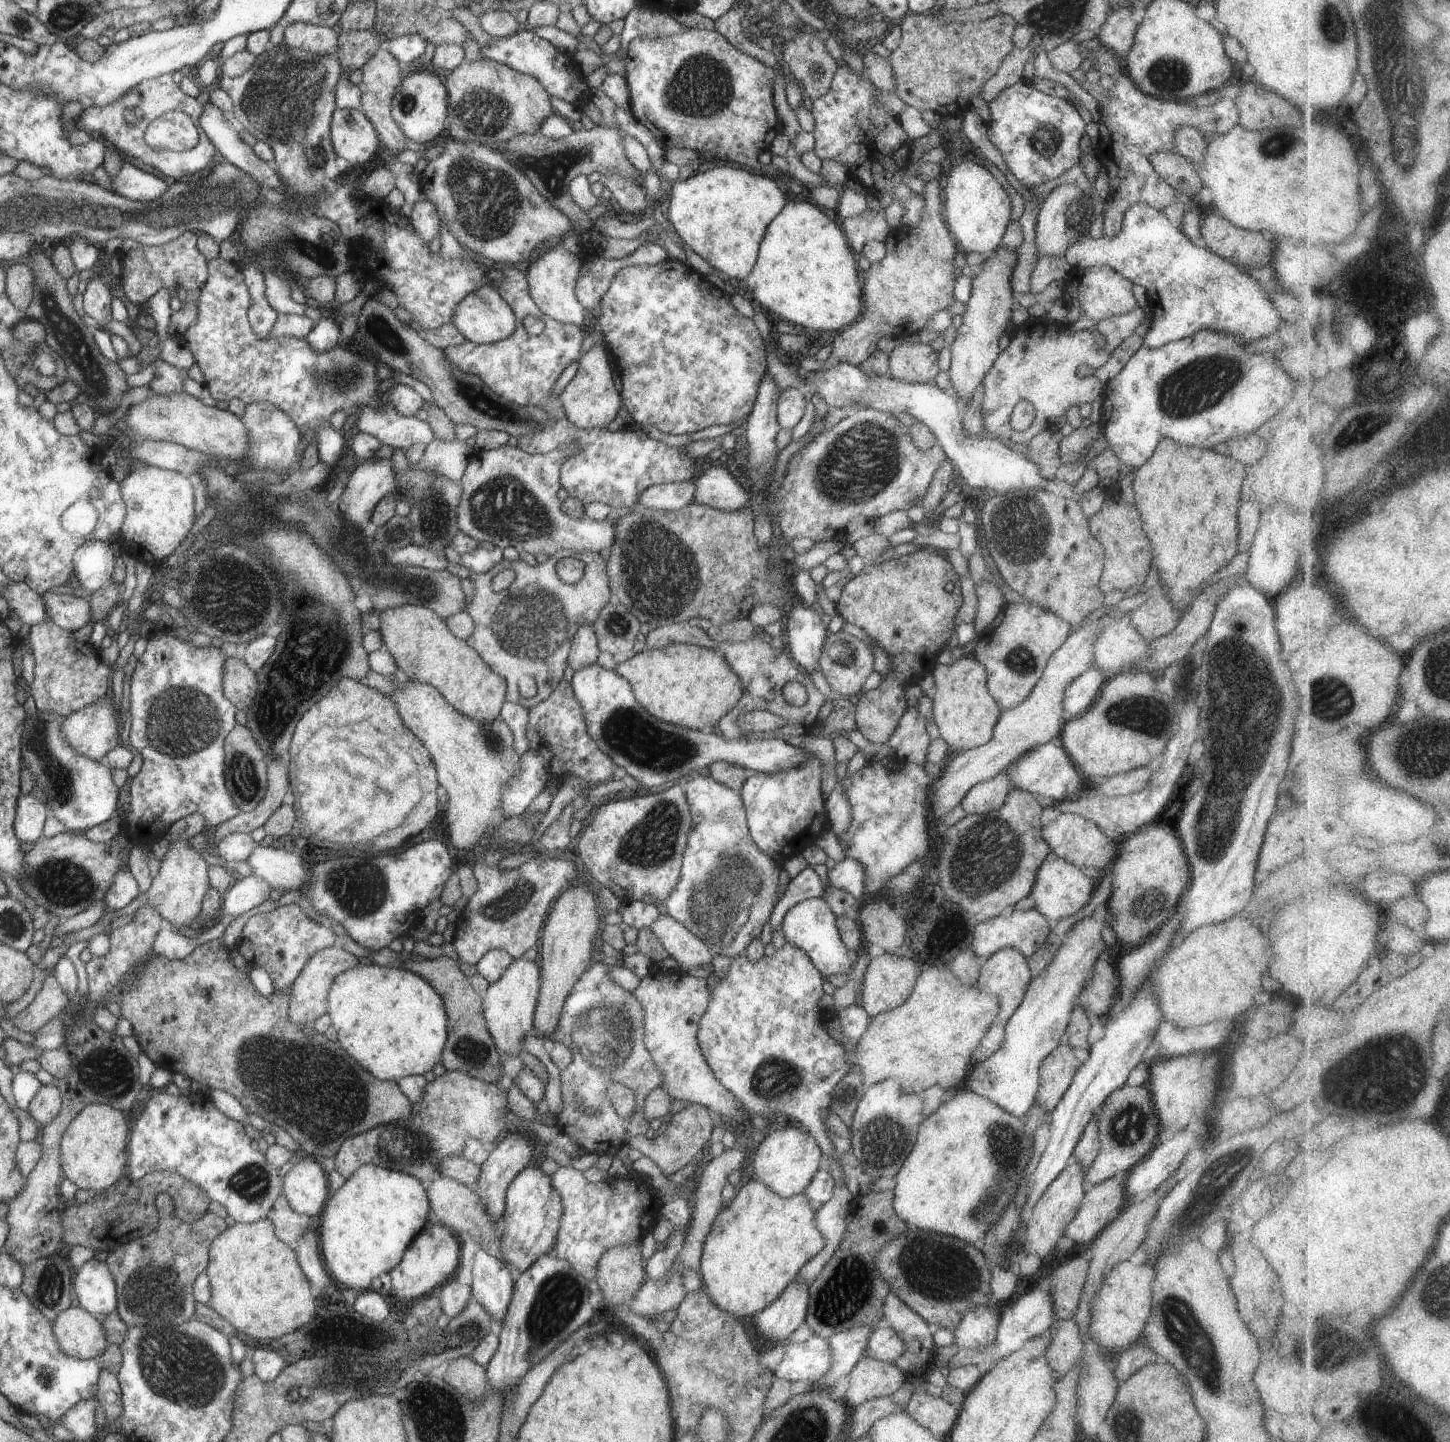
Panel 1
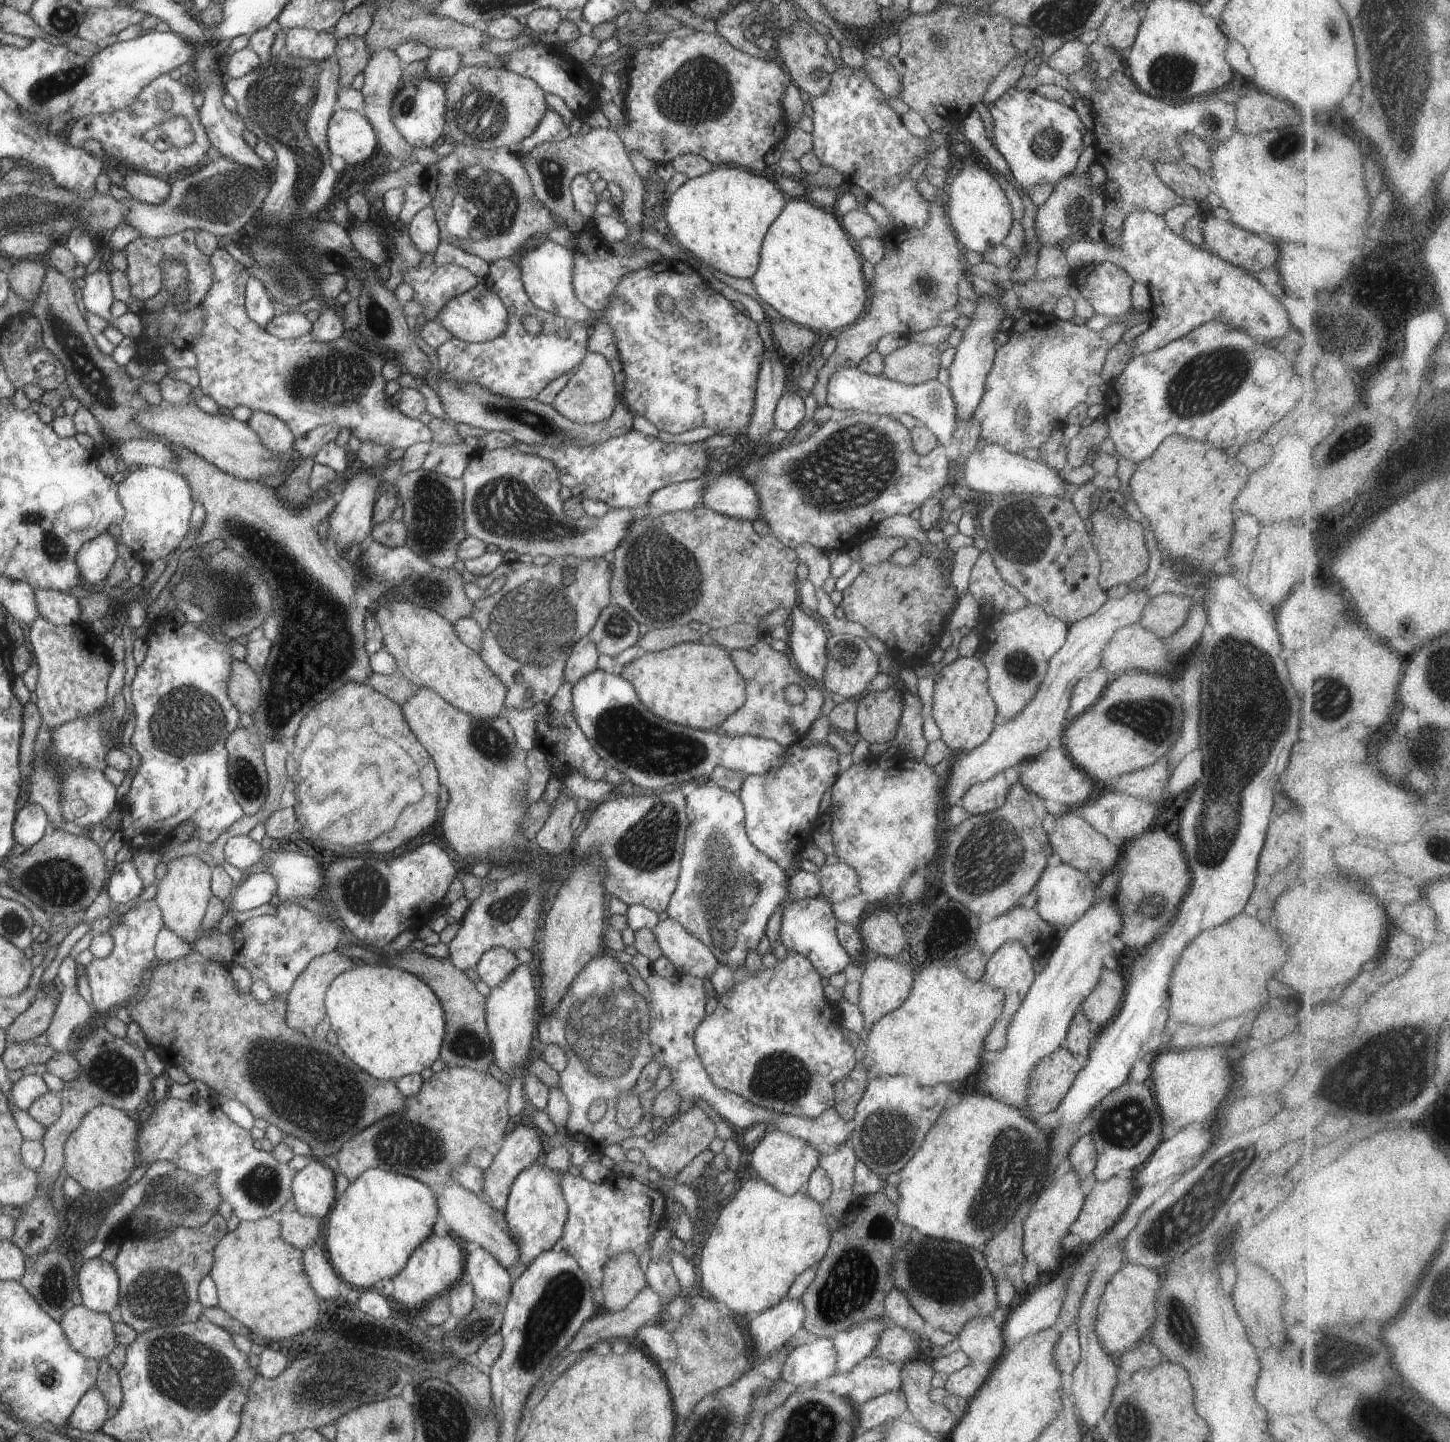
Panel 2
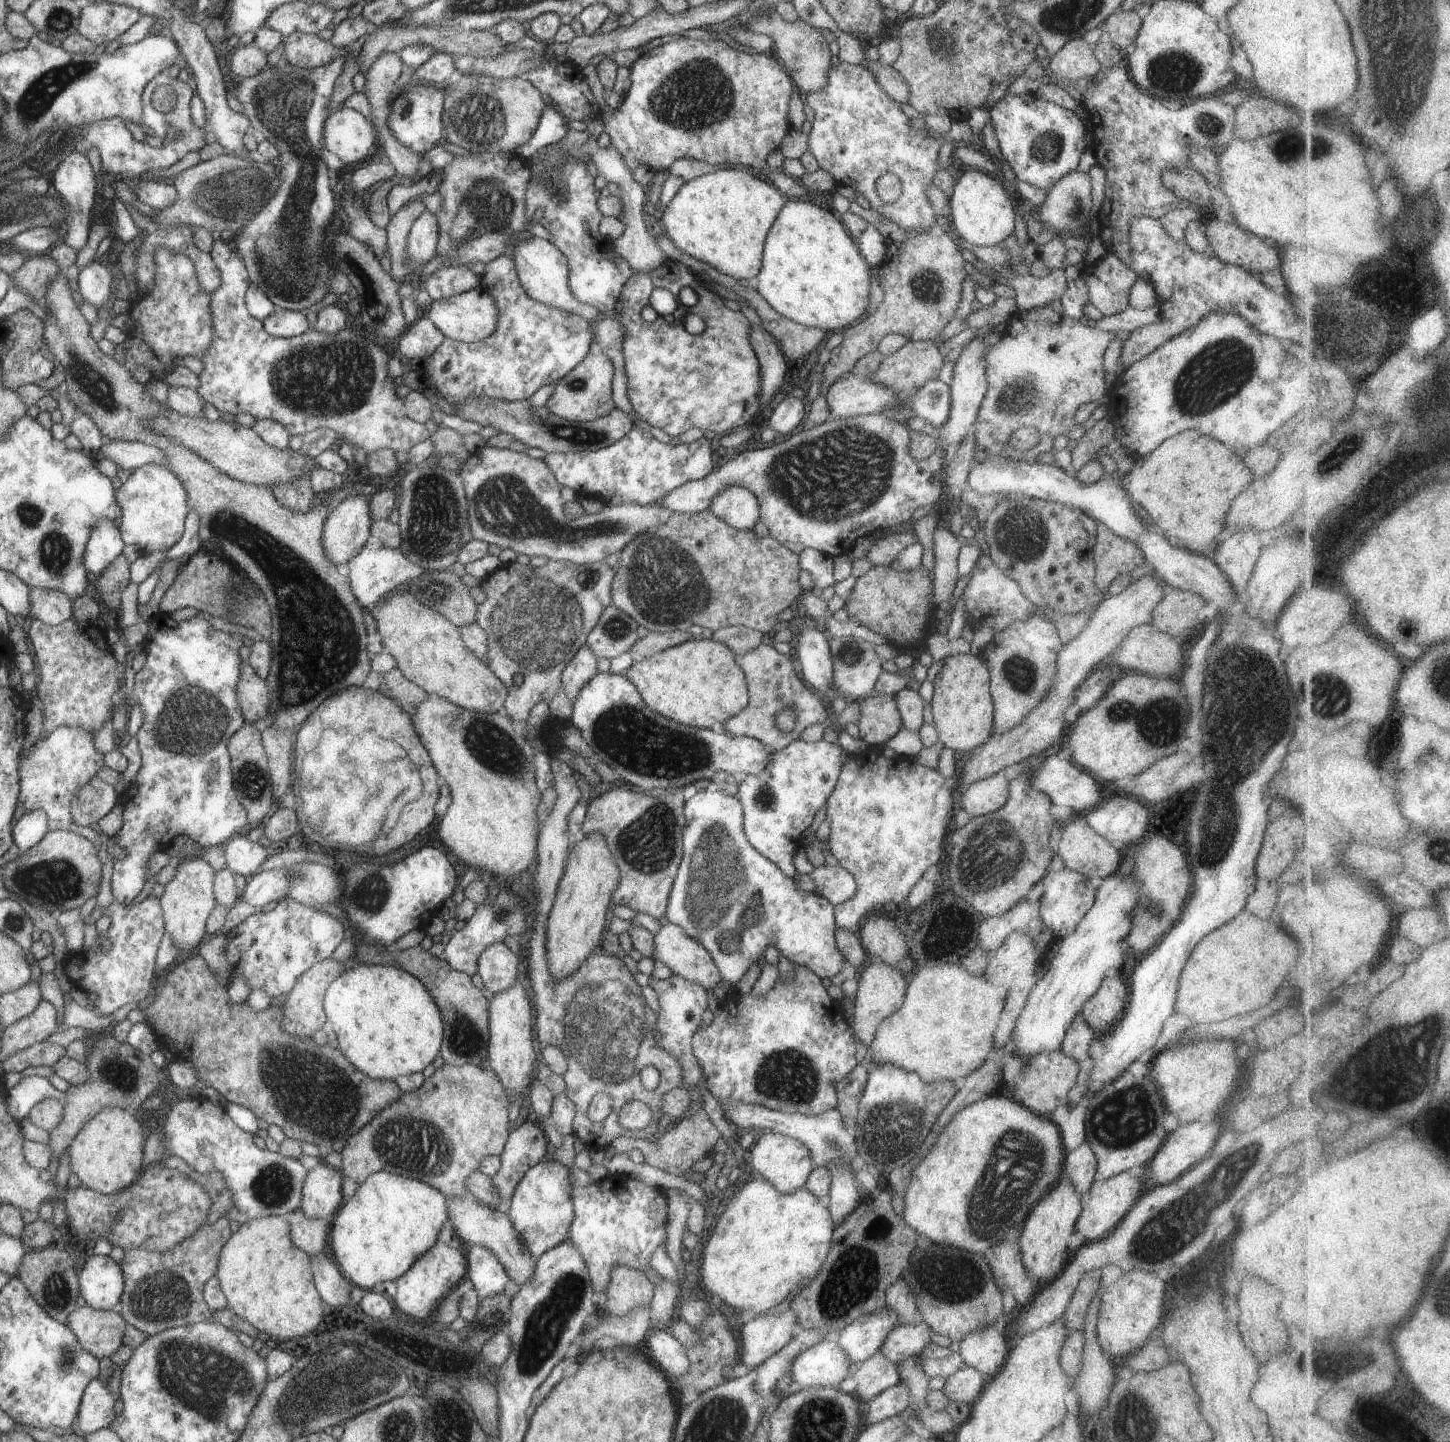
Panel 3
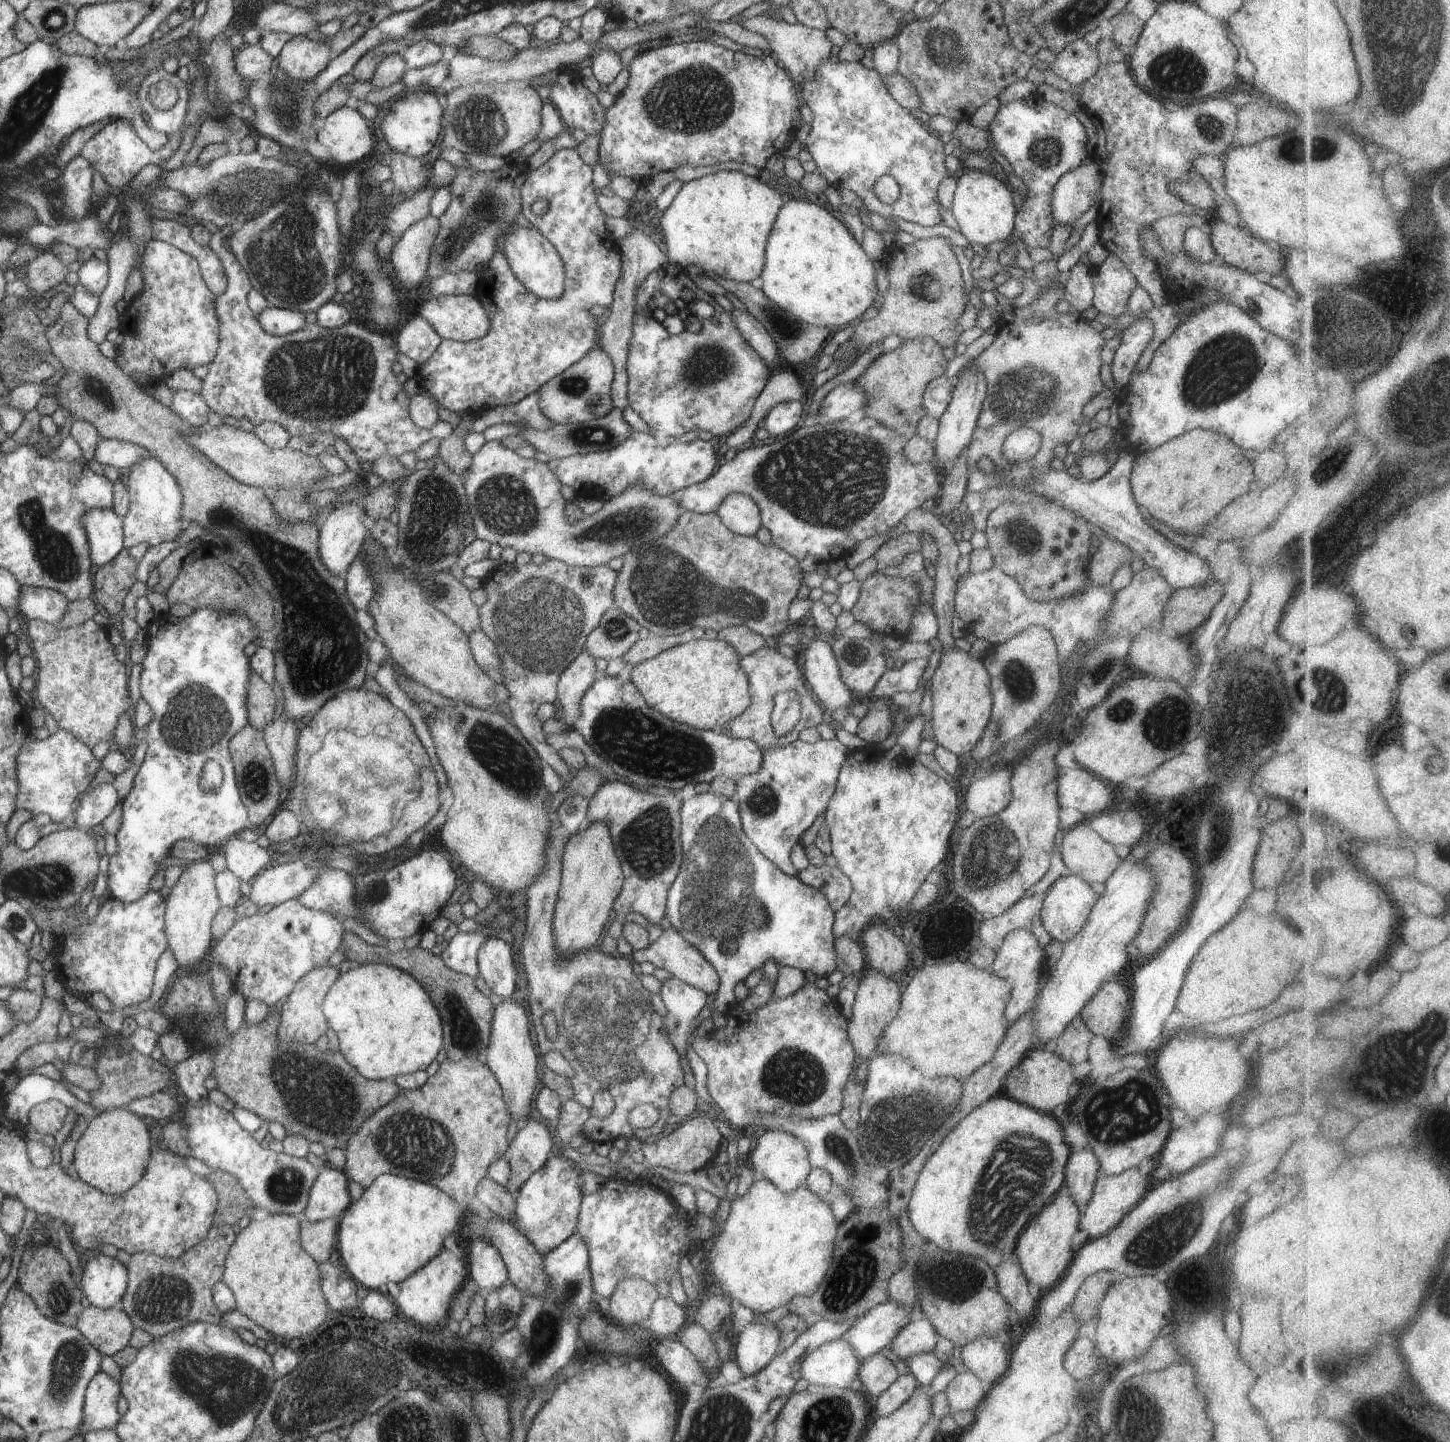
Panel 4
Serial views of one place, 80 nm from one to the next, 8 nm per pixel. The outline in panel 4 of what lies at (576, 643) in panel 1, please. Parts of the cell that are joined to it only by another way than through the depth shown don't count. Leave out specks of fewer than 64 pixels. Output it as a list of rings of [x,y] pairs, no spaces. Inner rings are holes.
[[[586,652],[580,653],[562,671],[554,703],[562,710],[561,719],[567,726],[565,731],[576,731],[575,720],[580,716],[582,699],[599,675],[595,659]]]

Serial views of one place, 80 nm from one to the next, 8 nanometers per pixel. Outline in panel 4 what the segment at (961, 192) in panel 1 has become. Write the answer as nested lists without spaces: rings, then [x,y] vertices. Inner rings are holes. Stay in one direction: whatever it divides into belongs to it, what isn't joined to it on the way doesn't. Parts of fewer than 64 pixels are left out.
[[[970,170],[959,178],[953,198],[952,212],[958,228],[967,240],[987,247],[996,240],[1006,241],[1015,227],[1017,209],[1011,188],[1006,180],[1000,180],[986,171]]]

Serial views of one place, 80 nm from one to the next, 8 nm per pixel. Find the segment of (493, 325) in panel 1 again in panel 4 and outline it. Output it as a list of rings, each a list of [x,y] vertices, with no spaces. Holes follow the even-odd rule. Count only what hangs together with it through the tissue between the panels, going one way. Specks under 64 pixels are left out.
[[[442,295],[424,301],[418,317],[426,319],[443,338],[468,342],[483,337],[491,328],[491,319],[476,296]]]

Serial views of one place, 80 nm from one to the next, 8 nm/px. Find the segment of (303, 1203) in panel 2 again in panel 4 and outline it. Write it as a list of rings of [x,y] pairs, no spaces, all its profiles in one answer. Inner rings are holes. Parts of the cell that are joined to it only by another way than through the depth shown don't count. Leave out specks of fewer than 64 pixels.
[[[328,1163],[322,1167],[309,1193],[309,1204],[303,1216],[310,1222],[322,1222],[332,1217],[341,1219],[351,1202],[346,1175]]]

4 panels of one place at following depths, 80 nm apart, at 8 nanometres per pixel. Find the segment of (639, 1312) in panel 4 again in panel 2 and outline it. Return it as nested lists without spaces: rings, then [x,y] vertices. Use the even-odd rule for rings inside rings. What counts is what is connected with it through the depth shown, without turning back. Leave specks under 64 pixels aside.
[[[624,1251],[609,1259],[603,1268],[603,1281],[600,1287],[605,1312],[623,1311],[638,1293],[648,1286],[646,1275],[638,1264],[638,1257]]]

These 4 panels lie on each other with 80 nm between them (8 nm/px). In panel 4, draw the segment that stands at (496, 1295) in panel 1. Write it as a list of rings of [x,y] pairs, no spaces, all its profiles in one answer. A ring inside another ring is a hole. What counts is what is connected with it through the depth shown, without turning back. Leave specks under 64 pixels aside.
[[[484,1237],[472,1239],[467,1261],[471,1267],[471,1277],[478,1290],[484,1293],[502,1286],[509,1278],[500,1251]]]

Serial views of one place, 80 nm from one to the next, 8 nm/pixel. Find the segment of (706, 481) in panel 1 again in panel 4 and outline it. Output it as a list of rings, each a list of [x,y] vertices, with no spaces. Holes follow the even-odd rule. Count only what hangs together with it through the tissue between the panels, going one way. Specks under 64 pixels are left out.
[[[729,494],[718,507],[716,514],[724,526],[737,535],[756,538],[756,532],[763,526],[760,509],[746,495]]]

